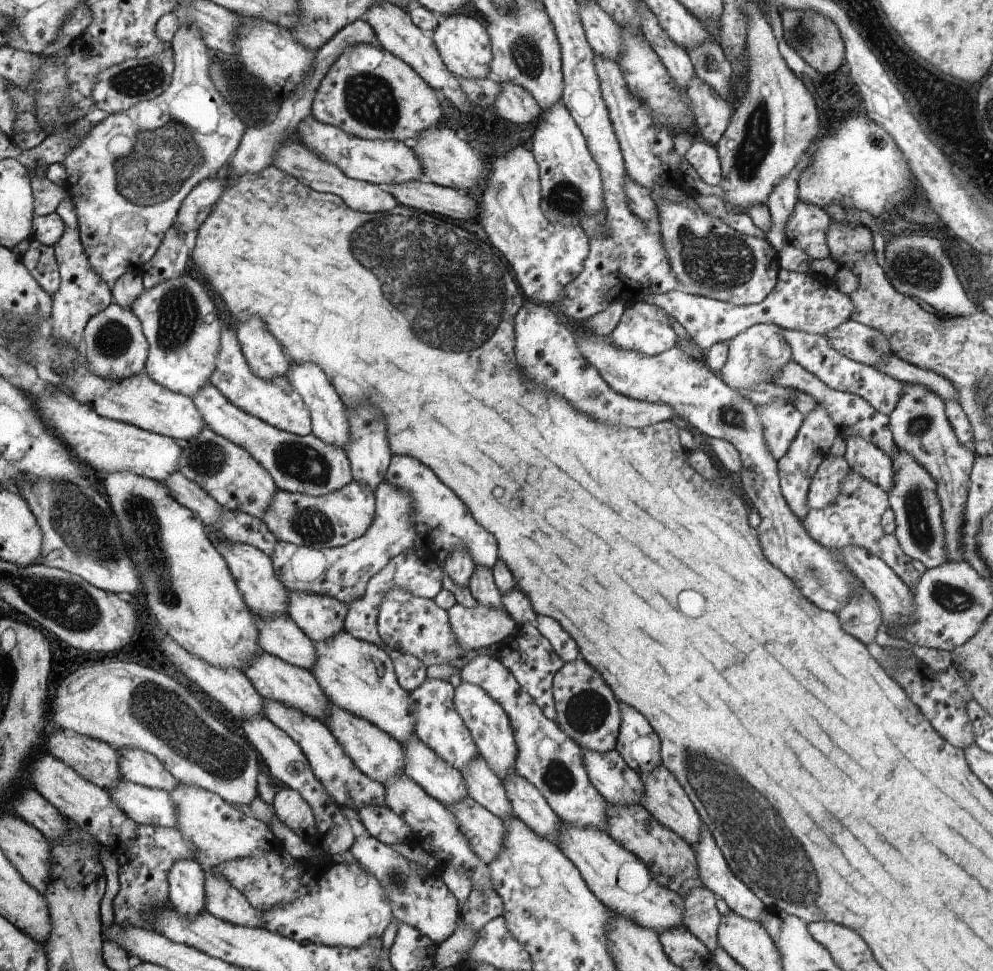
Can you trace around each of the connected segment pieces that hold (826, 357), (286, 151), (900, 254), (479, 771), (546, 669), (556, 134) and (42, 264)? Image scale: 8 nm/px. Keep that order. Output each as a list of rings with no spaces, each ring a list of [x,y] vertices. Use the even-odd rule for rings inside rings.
[[[783,329],[784,340],[788,342],[792,352],[792,360],[798,362],[804,370],[814,374],[821,382],[824,382],[830,389],[856,394],[864,398],[878,413],[889,416],[896,408],[902,392],[904,383],[888,374],[876,370],[873,366],[864,365],[846,358],[836,348],[830,346],[828,338],[820,334],[808,334],[798,330]]]
[[[297,138],[286,142],[282,148],[278,148],[272,165],[280,168],[282,172],[294,176],[298,182],[310,186],[317,192],[337,195],[344,199],[345,204],[352,210],[364,213],[389,213],[399,204],[385,187],[345,176],[336,164],[330,164],[324,158],[318,158],[314,152],[307,150],[307,146],[303,146]]]
[[[920,234],[895,237],[887,235],[884,254],[887,265],[885,276],[900,294],[927,302],[941,315],[964,317],[977,313],[976,304],[964,292],[952,262],[938,238]]]
[[[478,755],[478,758],[472,758],[461,774],[468,788],[468,795],[474,802],[478,802],[482,808],[486,808],[502,820],[515,817],[503,782],[494,774],[481,755]]]
[[[532,622],[517,624],[514,632],[497,643],[500,647],[499,659],[506,668],[517,678],[530,698],[537,702],[537,706],[546,713],[549,719],[556,719],[555,702],[553,697],[554,676],[565,666],[560,656],[554,651],[552,644]]]
[[[554,104],[540,113],[536,132],[532,136],[532,150],[540,168],[541,210],[550,222],[562,226],[580,226],[582,218],[590,218],[606,209],[605,188],[602,187],[601,168],[589,150],[588,140],[565,104]]]
[[[30,240],[28,252],[21,261],[51,297],[58,292],[61,281],[53,246],[45,246],[36,240]]]

